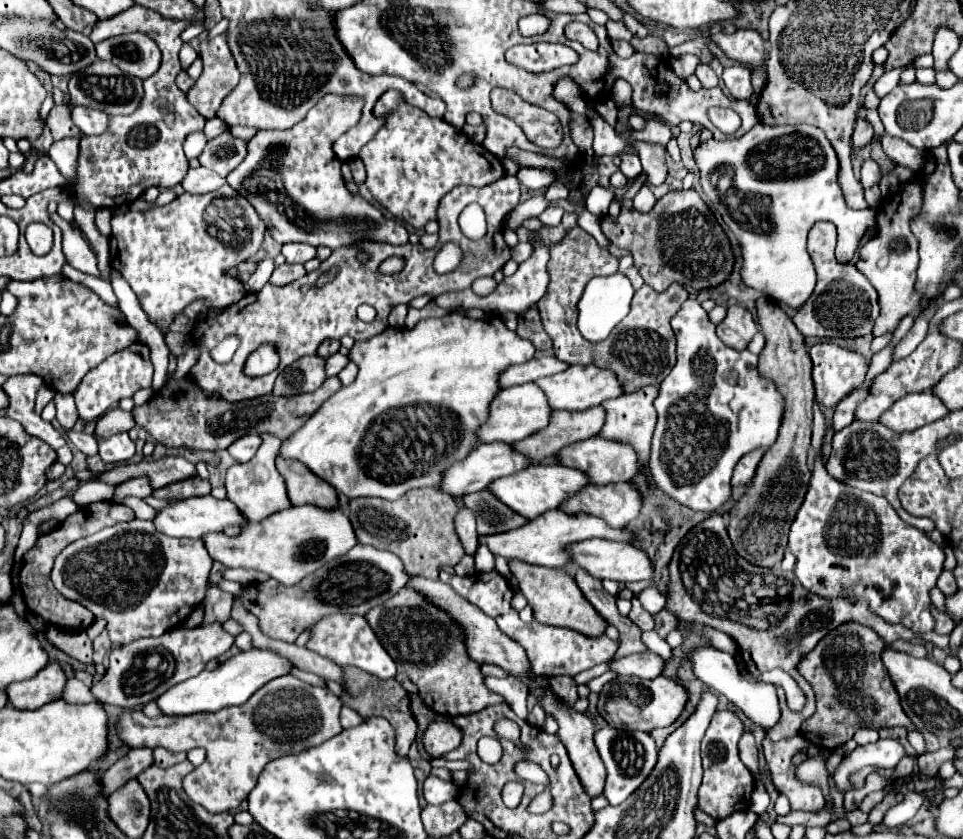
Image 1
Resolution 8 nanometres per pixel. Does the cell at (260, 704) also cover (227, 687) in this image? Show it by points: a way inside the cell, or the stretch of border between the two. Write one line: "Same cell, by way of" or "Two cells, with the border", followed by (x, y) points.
Two cells, with the border (181, 716), (197, 713), (214, 713), (226, 706), (242, 705), (253, 697), (254, 692), (270, 683), (270, 680), (290, 673)

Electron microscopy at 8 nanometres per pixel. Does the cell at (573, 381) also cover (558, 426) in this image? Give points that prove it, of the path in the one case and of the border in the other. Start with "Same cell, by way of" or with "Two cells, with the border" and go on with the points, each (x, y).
Two cells, with the border (553, 411), (565, 410), (567, 412), (582, 412), (582, 410), (589, 410), (594, 406), (601, 405)

